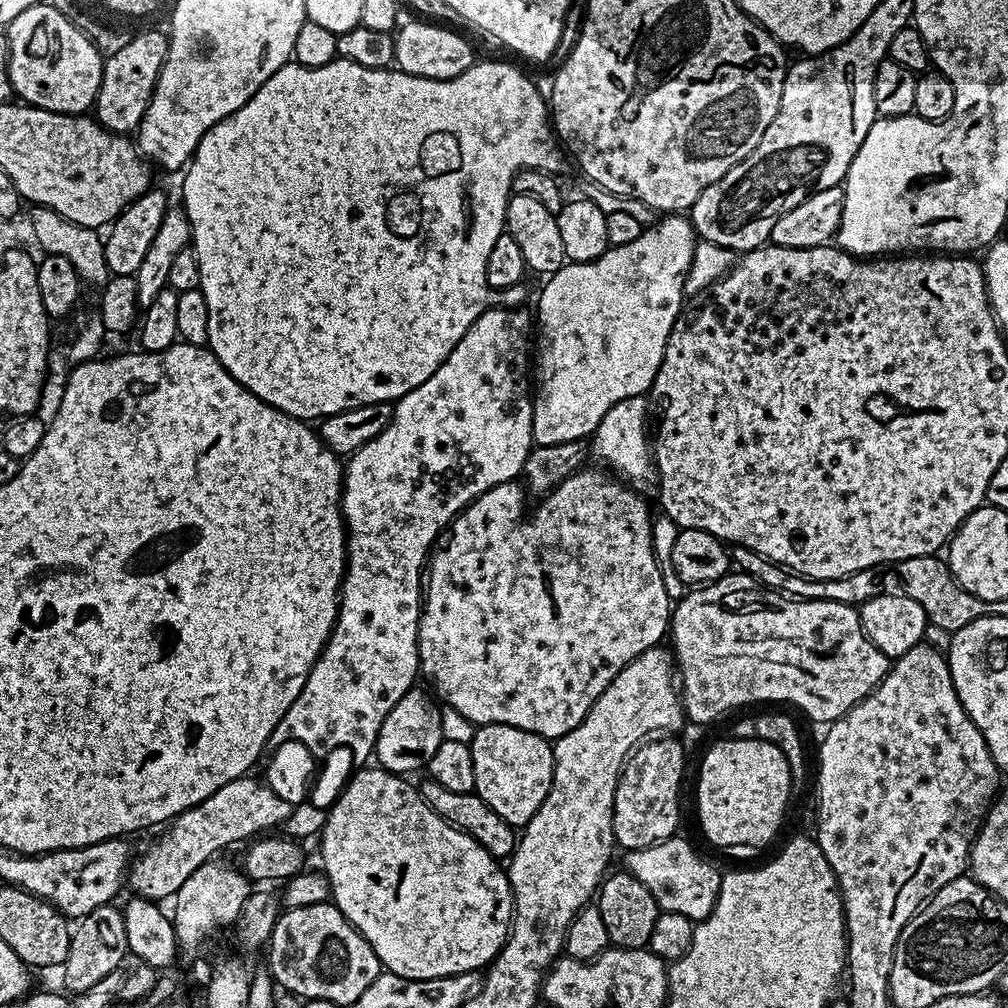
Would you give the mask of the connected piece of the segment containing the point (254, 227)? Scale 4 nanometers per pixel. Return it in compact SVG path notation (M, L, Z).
M339 58L331 60L321 68L307 68L295 62L284 64L274 74L270 74L270 78L266 78L266 82L262 82L260 89L252 95L250 102L246 102L246 106L242 106L237 112L230 114L222 122L218 122L203 136L183 173L185 176L182 206L188 215L188 220L192 223L190 244L198 254L199 289L204 293L206 306L210 310L207 347L212 349L218 362L222 362L225 370L243 388L249 388L258 398L262 398L267 404L273 404L278 410L282 410L287 416L296 417L297 420L316 422L323 417L338 414L342 410L399 400L410 390L422 386L422 382L426 382L426 378L430 378L430 374L434 374L434 370L438 370L438 366L442 366L442 362L452 353L454 346L458 346L458 342L466 334L466 330L470 330L472 323L484 313L485 308L489 307L490 289L486 282L486 258L490 258L490 250L494 246L494 242L498 242L498 238L505 235L504 219L506 218L508 201L513 195L512 180L516 177L516 173L521 170L547 170L553 174L559 173L559 168L564 164L563 155L565 156L565 153L562 151L552 127L550 108L545 97L544 100L540 97L535 82L526 73L519 72L514 65L507 64L504 60L484 60L481 64L480 61L474 62L462 74L455 76L453 80L431 80L392 68L370 70L366 66L358 66L358 62Z

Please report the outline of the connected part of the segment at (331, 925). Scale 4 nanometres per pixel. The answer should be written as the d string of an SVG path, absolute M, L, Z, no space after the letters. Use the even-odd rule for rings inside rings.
M335 903L298 906L281 911L268 939L266 967L281 989L304 996L305 1001L325 1000L350 1006L380 977L382 965L370 942L341 913Z

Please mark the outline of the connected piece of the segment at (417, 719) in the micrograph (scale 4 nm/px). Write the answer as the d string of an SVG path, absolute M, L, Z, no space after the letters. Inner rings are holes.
M414 686L406 694L402 694L398 702L394 702L378 730L374 760L379 767L385 768L387 772L409 774L408 772L416 772L419 768L421 771L428 760L434 758L434 750L438 750L445 738L442 734L441 705L429 696L420 686Z

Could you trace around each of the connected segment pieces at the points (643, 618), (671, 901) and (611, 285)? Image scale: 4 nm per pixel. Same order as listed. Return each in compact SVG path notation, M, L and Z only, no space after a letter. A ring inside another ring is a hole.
M585 466L563 480L553 492L541 499L544 501L537 506L536 516L529 520L524 520L526 492L519 483L499 484L486 490L456 515L447 529L446 539L431 553L426 564L426 599L422 604L420 629L416 639L420 651L420 672L423 679L425 676L436 687L435 695L447 707L458 710L458 714L465 716L471 724L505 724L555 742L582 723L606 686L614 682L617 674L630 661L638 658L638 654L642 654L647 648L657 647L663 641L660 640L663 636L665 639L670 628L670 597L662 582L660 564L652 545L654 515L648 509L647 502L634 489L627 488L632 486L611 471L600 468Z
M675 835L649 848L631 849L627 853L626 871L638 878L646 890L650 890L660 912L682 914L687 920L699 922L707 918L710 910L714 910L721 873L716 872L714 865L707 864L686 841L680 839L679 835Z
M664 214L657 219L655 224L649 224L641 236L634 238L634 242L626 242L626 246L617 248L609 247L599 258L581 264L565 263L564 267L557 272L551 273L540 292L540 301L534 307L534 316L538 321L538 336L540 332L540 353L534 356L534 399L532 401L532 438L537 445L547 446L550 444L561 444L571 440L582 440L591 437L597 426L602 422L604 415L618 402L626 398L644 396L649 391L662 366L662 358L666 350L666 342L670 338L670 330L674 322L679 318L682 305L686 300L686 289L684 277L688 275L694 250L698 243L695 228L692 221L684 214Z

